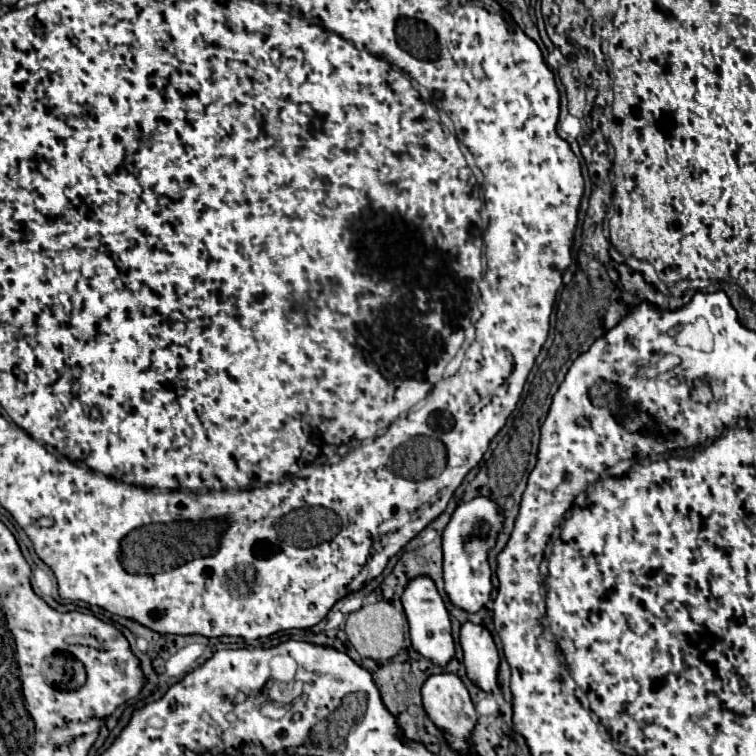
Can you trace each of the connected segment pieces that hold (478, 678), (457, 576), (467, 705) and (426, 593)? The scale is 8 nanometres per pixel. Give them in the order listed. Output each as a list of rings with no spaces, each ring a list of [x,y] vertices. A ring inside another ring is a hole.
[[[465,622],[461,626],[461,648],[465,654],[467,676],[487,692],[495,690],[499,654],[491,632],[485,626]]]
[[[477,496],[469,502],[461,502],[451,514],[449,524],[443,530],[443,578],[445,592],[449,600],[467,610],[477,612],[491,596],[491,566],[489,566],[489,550],[495,546],[499,532],[503,530],[505,516],[499,506],[487,498]]]
[[[433,674],[425,680],[421,694],[423,694],[423,706],[429,714],[429,718],[433,718],[437,728],[445,730],[445,738],[449,738],[449,744],[455,750],[469,754],[467,736],[471,734],[471,730],[477,722],[477,714],[475,714],[475,706],[471,702],[471,696],[469,696],[463,680],[457,674]]]
[[[429,576],[411,578],[401,594],[401,604],[405,608],[405,616],[409,622],[409,636],[411,636],[413,648],[419,654],[423,654],[425,658],[429,658],[431,662],[445,666],[455,654],[455,644],[453,644],[453,636],[451,636],[449,612],[445,608],[441,594],[437,592],[435,582]]]

